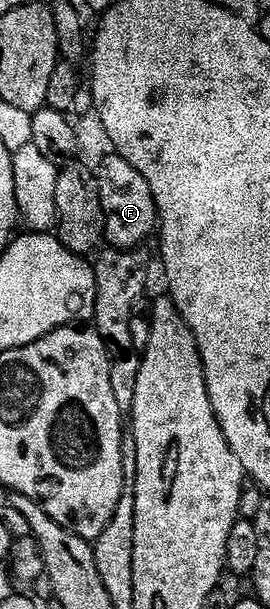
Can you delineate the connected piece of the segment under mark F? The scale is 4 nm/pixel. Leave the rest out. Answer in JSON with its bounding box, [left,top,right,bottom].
[96,153,158,248]

